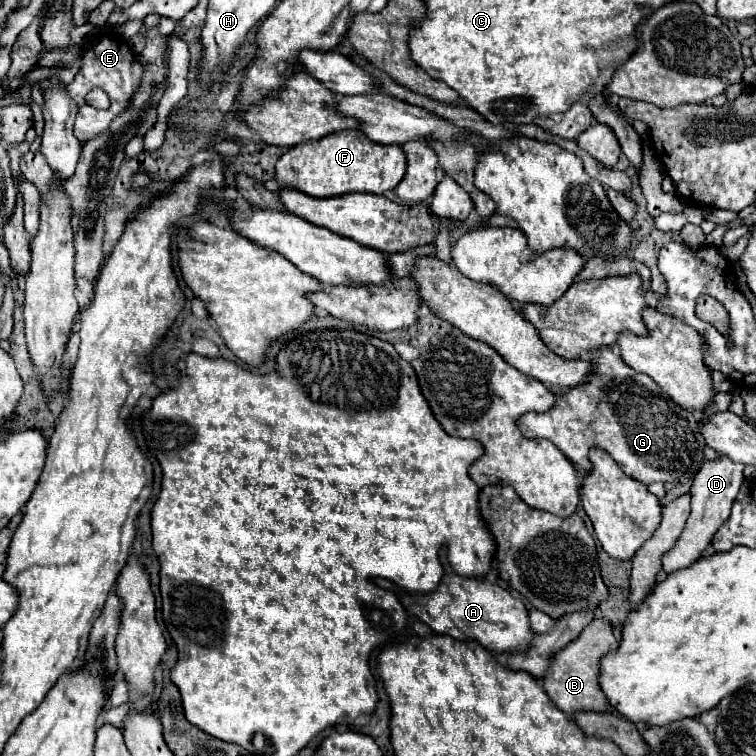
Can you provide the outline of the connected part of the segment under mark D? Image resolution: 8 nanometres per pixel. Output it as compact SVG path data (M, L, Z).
M722 455L714 461L704 461L704 465L698 469L694 483L690 487L692 511L686 521L686 527L684 527L682 535L676 539L674 547L668 553L664 553L664 557L662 557L662 569L666 573L674 573L678 569L690 567L694 561L698 561L702 557L702 551L712 543L714 533L722 527L722 523L730 515L730 507L744 483L742 471L744 471L742 465L736 465L734 461L728 461L728 457L722 457Z

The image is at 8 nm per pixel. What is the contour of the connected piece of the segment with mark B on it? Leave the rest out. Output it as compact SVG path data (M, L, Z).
M594 619L584 633L576 639L576 643L572 641L572 645L568 649L564 649L564 653L556 653L556 659L552 661L552 669L548 669L548 673L542 679L542 687L548 693L548 697L552 699L552 703L564 711L566 715L574 717L580 711L594 711L594 713L610 713L612 707L606 699L606 695L600 689L600 663L602 659L618 649L618 641L612 635L612 627L606 619Z

